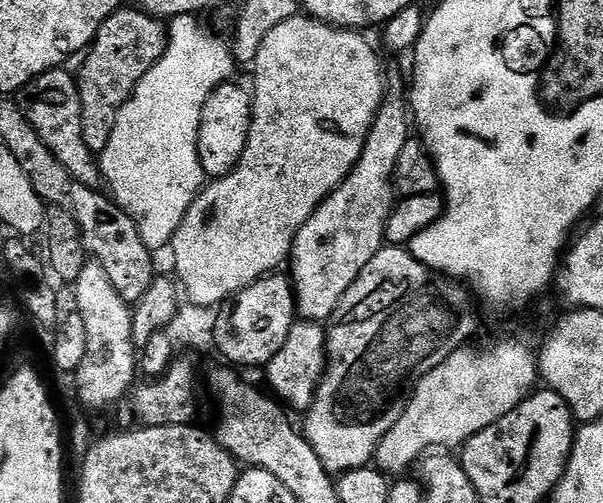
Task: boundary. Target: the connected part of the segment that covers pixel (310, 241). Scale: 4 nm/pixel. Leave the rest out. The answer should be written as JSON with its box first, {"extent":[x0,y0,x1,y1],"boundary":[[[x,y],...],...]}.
{"extent":[291,75,411,322],"boundary":[[[390,75],[387,80],[385,97],[381,99],[381,105],[375,114],[375,122],[371,126],[369,137],[363,146],[363,154],[359,154],[359,162],[355,162],[351,174],[347,174],[344,182],[319,205],[315,214],[311,214],[311,218],[307,218],[303,230],[299,230],[293,243],[291,279],[293,292],[297,295],[297,314],[300,319],[314,322],[328,321],[333,313],[341,307],[347,290],[351,290],[355,278],[359,278],[359,274],[363,274],[367,262],[371,262],[371,258],[375,258],[375,254],[386,243],[388,220],[392,216],[395,205],[393,182],[395,166],[399,162],[399,154],[402,152],[403,146],[407,146],[407,142],[411,138],[409,124],[411,128],[411,96],[407,91],[406,77],[404,80],[401,76],[392,77]]]}

